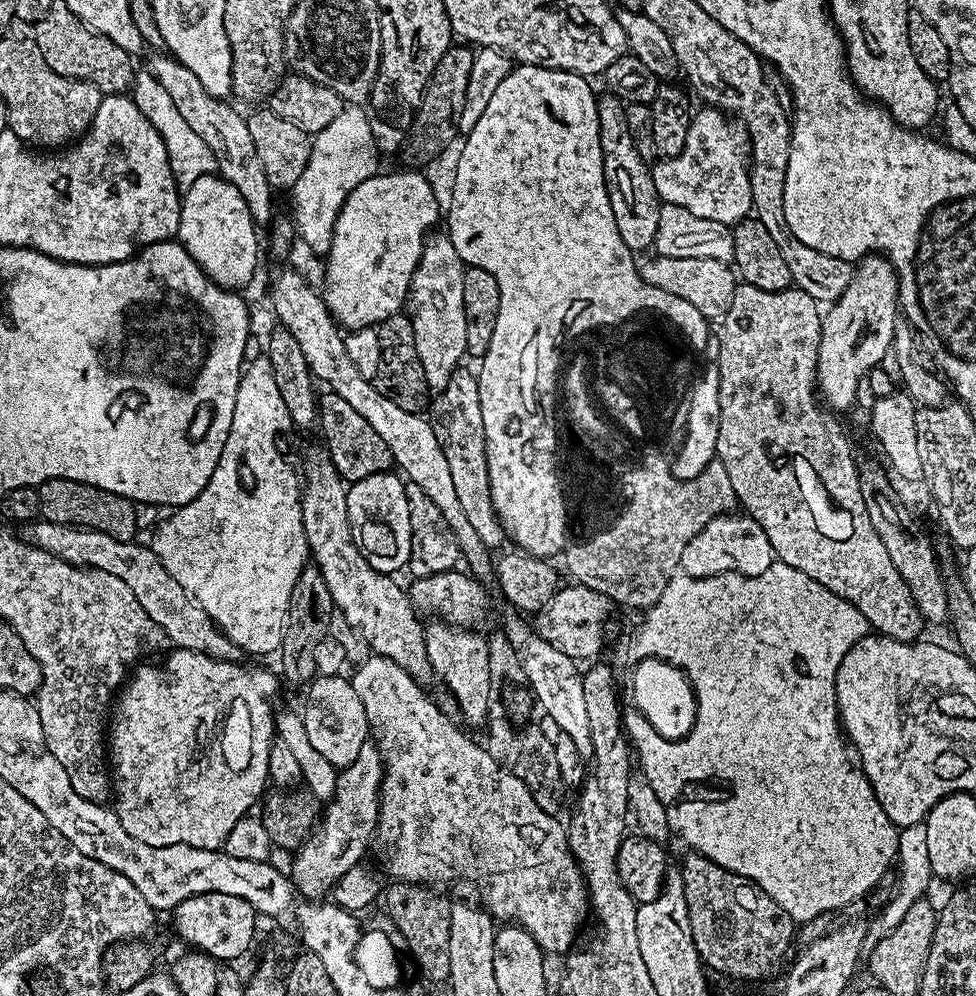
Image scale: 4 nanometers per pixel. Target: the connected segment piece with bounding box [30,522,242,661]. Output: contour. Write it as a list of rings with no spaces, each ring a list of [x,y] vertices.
[[[36,522],[31,525],[30,540],[33,545],[73,566],[97,568],[106,574],[114,574],[114,578],[122,578],[126,586],[134,593],[134,598],[142,605],[142,610],[150,615],[163,630],[167,641],[184,652],[204,652],[219,660],[239,661],[242,650],[230,641],[227,635],[210,618],[200,604],[186,594],[186,590],[162,566],[158,556],[149,545],[139,541],[118,542],[105,532],[95,532],[89,528],[71,528],[69,524],[50,524]]]

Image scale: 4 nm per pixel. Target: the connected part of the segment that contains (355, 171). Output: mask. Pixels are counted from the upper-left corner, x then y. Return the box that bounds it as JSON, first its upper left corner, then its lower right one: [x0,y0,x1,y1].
[290,106,377,253]

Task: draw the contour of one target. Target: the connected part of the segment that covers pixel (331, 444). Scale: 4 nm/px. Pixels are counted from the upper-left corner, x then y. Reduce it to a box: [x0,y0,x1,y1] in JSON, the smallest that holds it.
[318,390,393,482]

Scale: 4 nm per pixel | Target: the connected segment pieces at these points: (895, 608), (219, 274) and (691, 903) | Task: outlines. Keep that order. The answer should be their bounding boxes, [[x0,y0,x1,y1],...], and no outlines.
[[714,282,922,643],[177,174,258,290],[678,851,798,980]]

